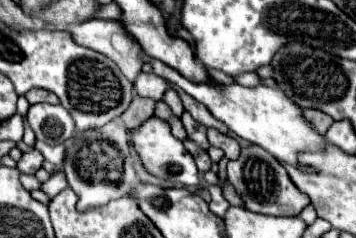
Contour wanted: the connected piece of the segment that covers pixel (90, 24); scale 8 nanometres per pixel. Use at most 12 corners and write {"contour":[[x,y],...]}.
{"contour":[[94,18],[66,30],[80,46],[114,60],[130,82],[144,50],[118,20]]}

